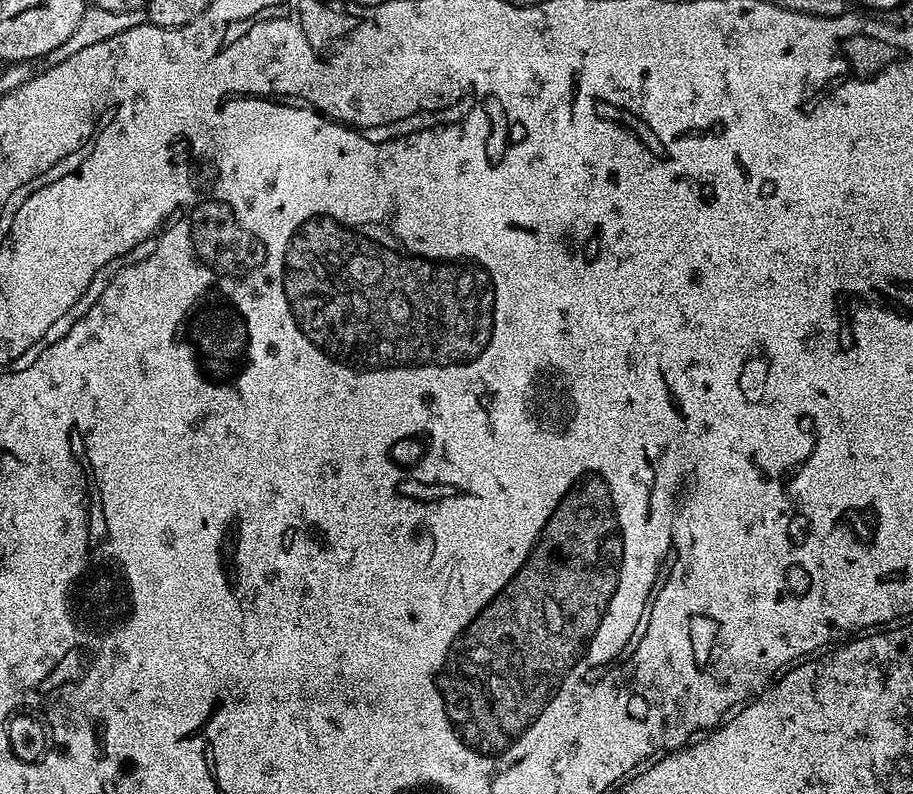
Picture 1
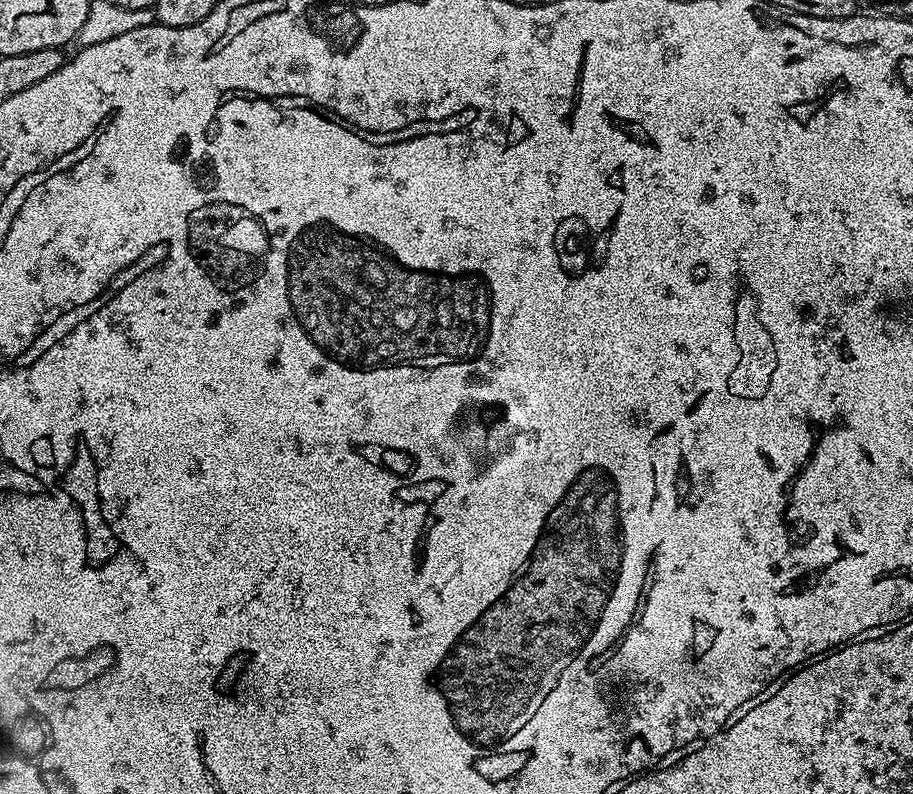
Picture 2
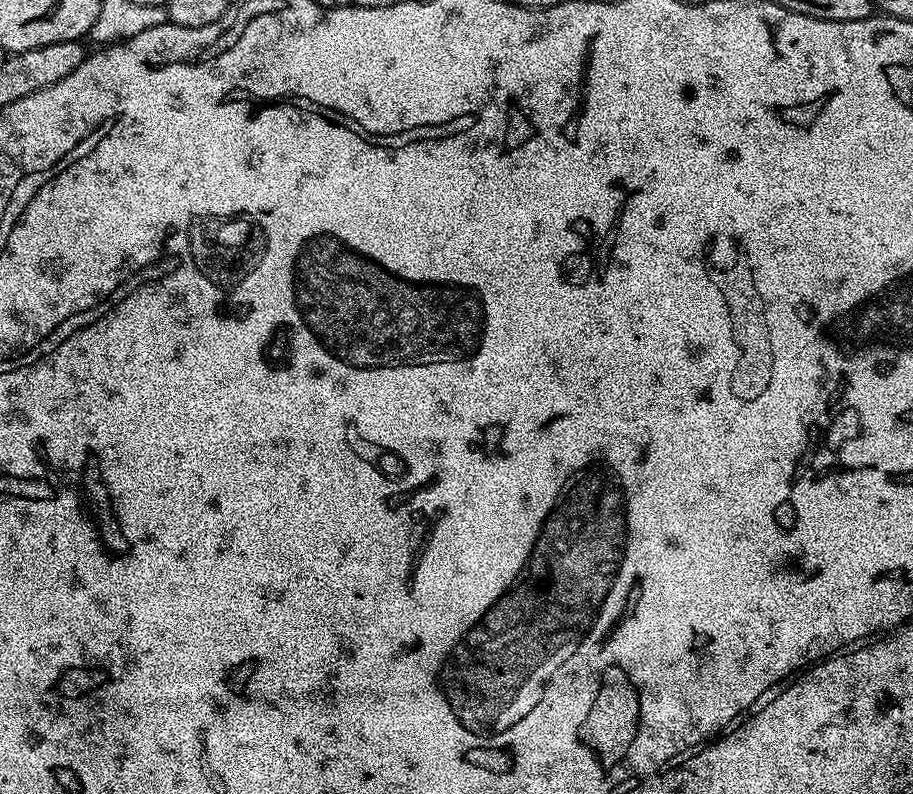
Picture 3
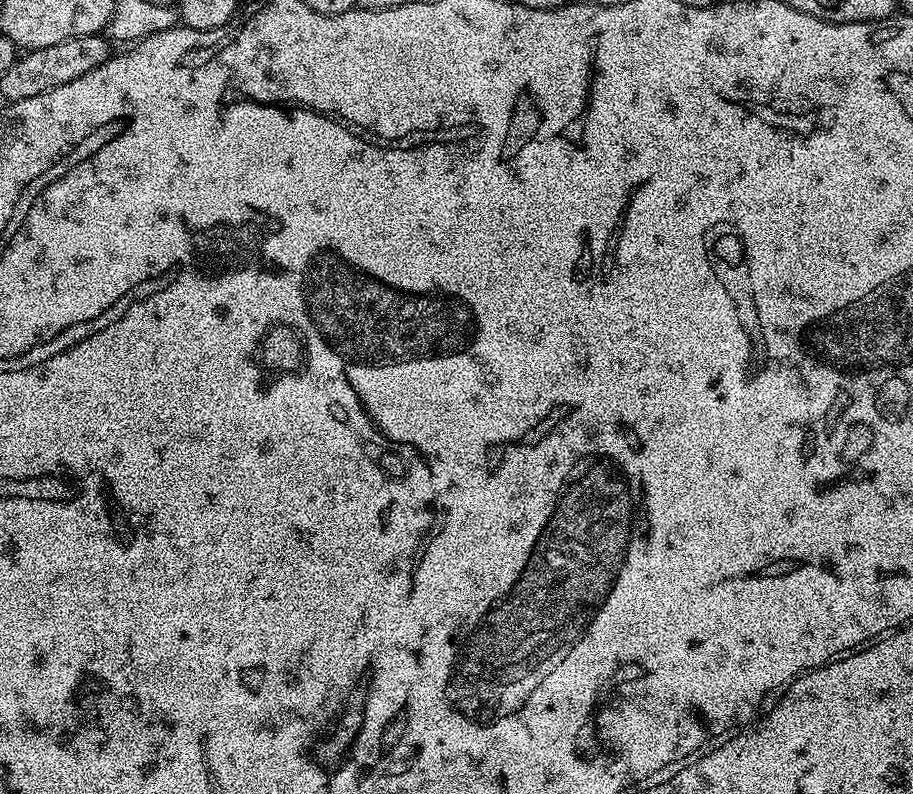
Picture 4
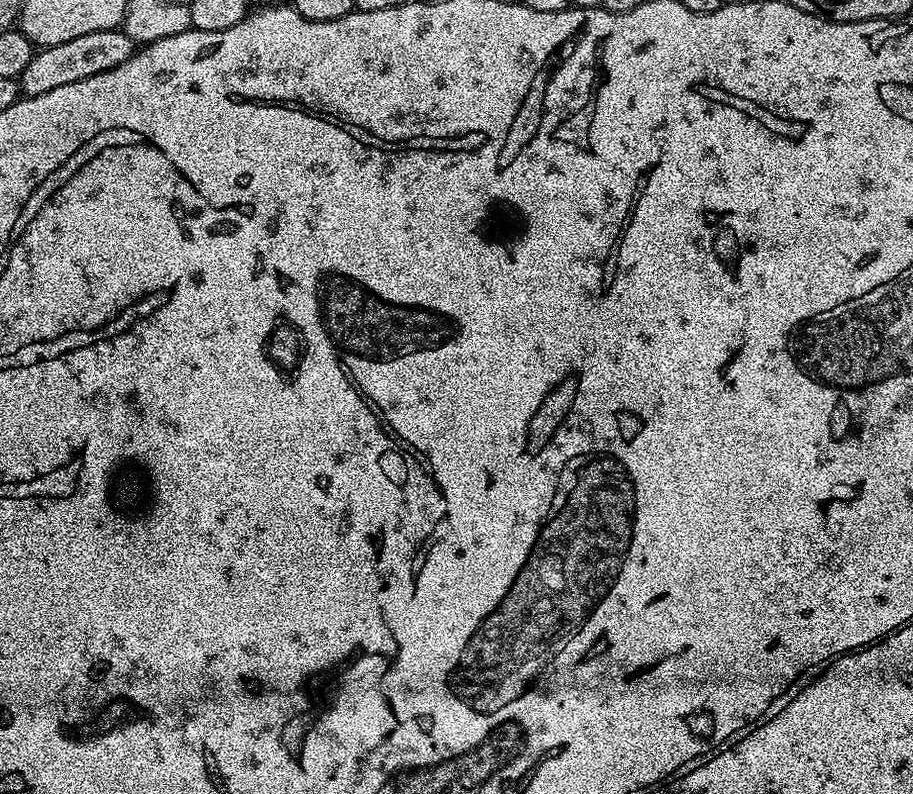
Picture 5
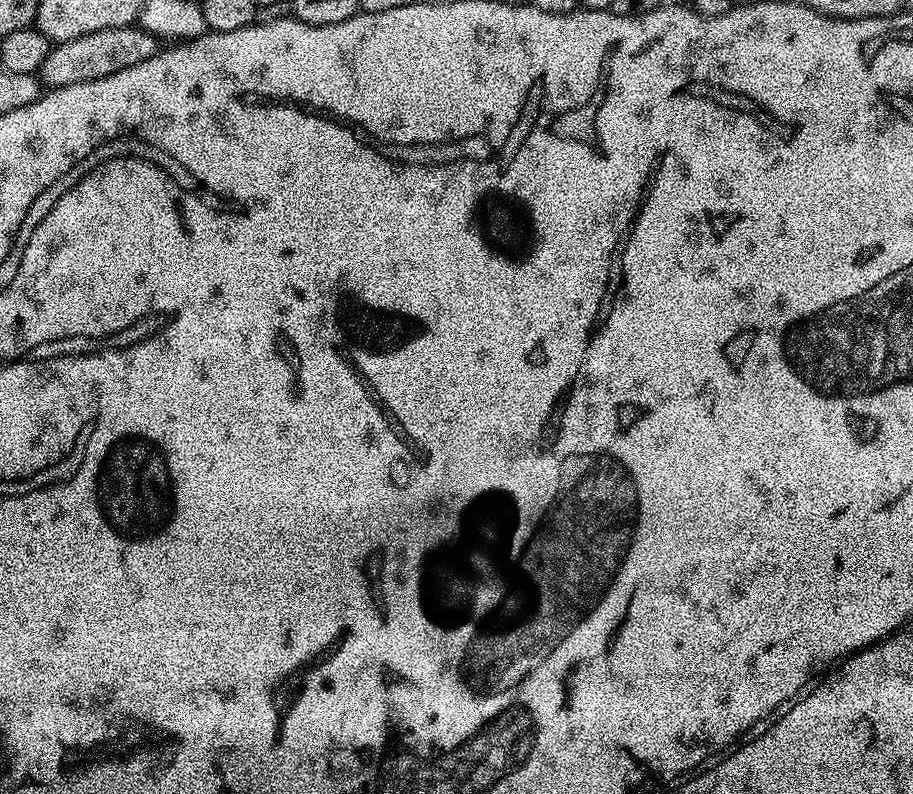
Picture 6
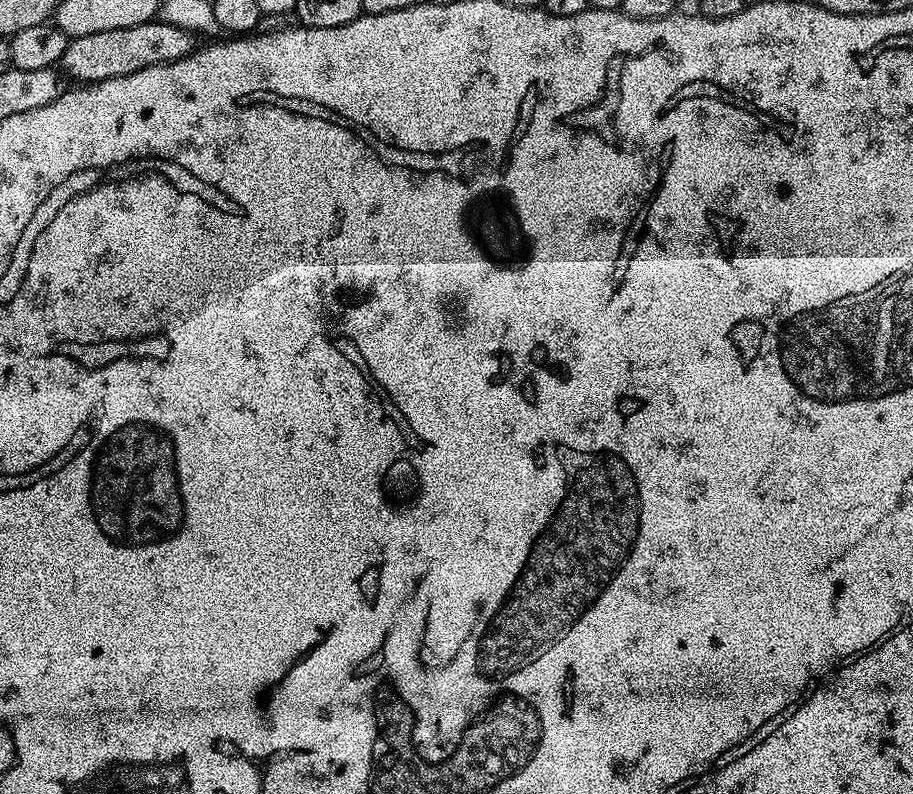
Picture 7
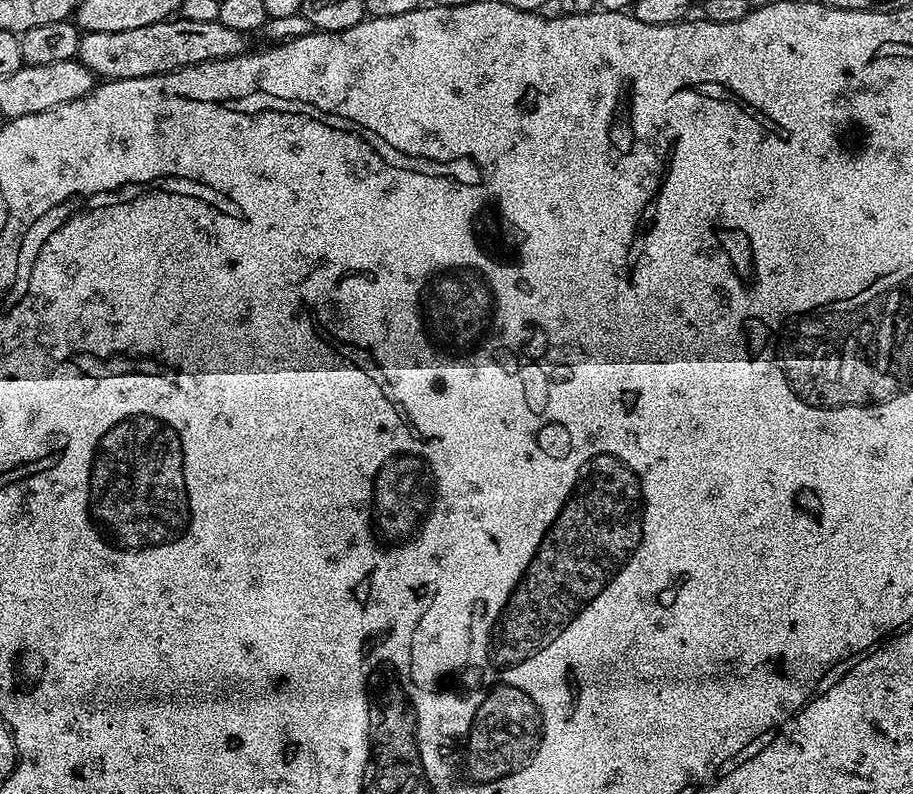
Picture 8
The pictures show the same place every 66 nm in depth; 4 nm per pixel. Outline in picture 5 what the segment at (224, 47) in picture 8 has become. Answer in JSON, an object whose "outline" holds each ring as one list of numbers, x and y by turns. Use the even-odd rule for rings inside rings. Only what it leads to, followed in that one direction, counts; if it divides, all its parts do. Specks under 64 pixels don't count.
{"outline":[[120,28,98,30,94,34,70,38,70,42,39,49,32,55,30,66,26,66,26,70,22,70,18,78,20,91,24,96,50,94,50,90,55,90,57,86,82,82,82,78,94,78,94,74,102,74,106,70,114,70,114,66,122,66,122,62,132,57,133,51,132,39]]}

